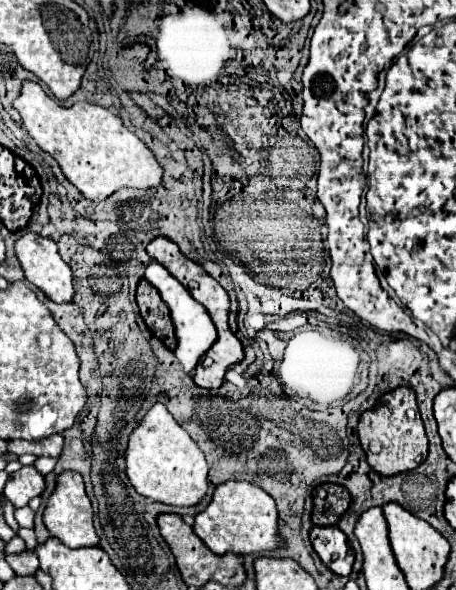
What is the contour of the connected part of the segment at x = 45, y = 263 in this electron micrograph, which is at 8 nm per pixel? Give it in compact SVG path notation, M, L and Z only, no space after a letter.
M26 233L16 241L16 255L22 265L24 277L36 285L44 295L54 303L72 303L74 297L74 285L72 285L72 271L58 255L58 245L52 239L40 237L36 233Z

